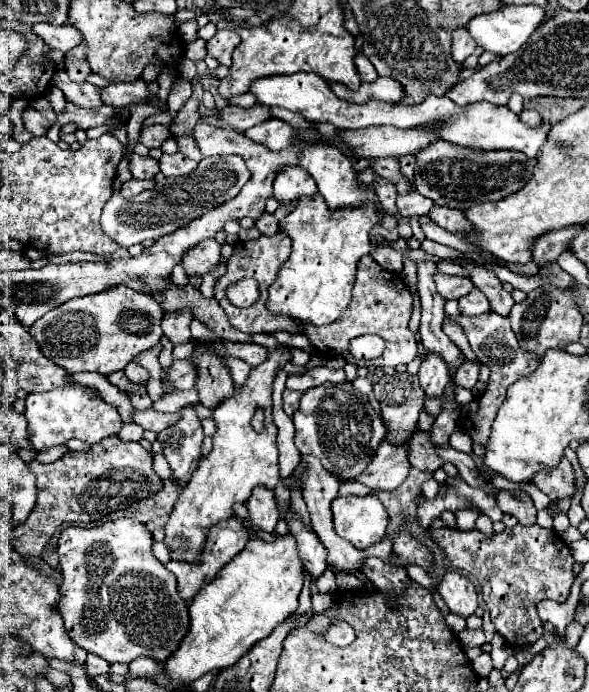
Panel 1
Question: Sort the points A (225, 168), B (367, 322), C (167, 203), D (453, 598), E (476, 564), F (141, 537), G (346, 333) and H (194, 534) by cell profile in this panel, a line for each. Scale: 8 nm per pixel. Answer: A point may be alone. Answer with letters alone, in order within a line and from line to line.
A C
B G
D
E
F
H

